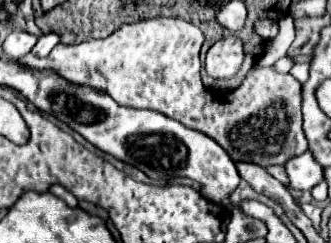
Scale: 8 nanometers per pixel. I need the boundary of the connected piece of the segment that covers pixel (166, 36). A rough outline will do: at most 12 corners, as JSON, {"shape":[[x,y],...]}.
{"shape":[[184,19],[122,25],[18,63],[218,141],[232,161],[308,149],[302,83],[252,69],[200,79]]}

